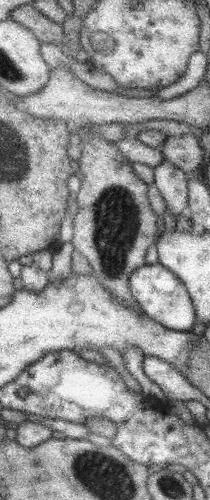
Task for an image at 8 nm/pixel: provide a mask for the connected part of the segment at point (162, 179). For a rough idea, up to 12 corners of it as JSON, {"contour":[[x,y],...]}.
{"contour":[[164,159],[154,166],[159,190],[177,220],[187,208],[187,173]]}

